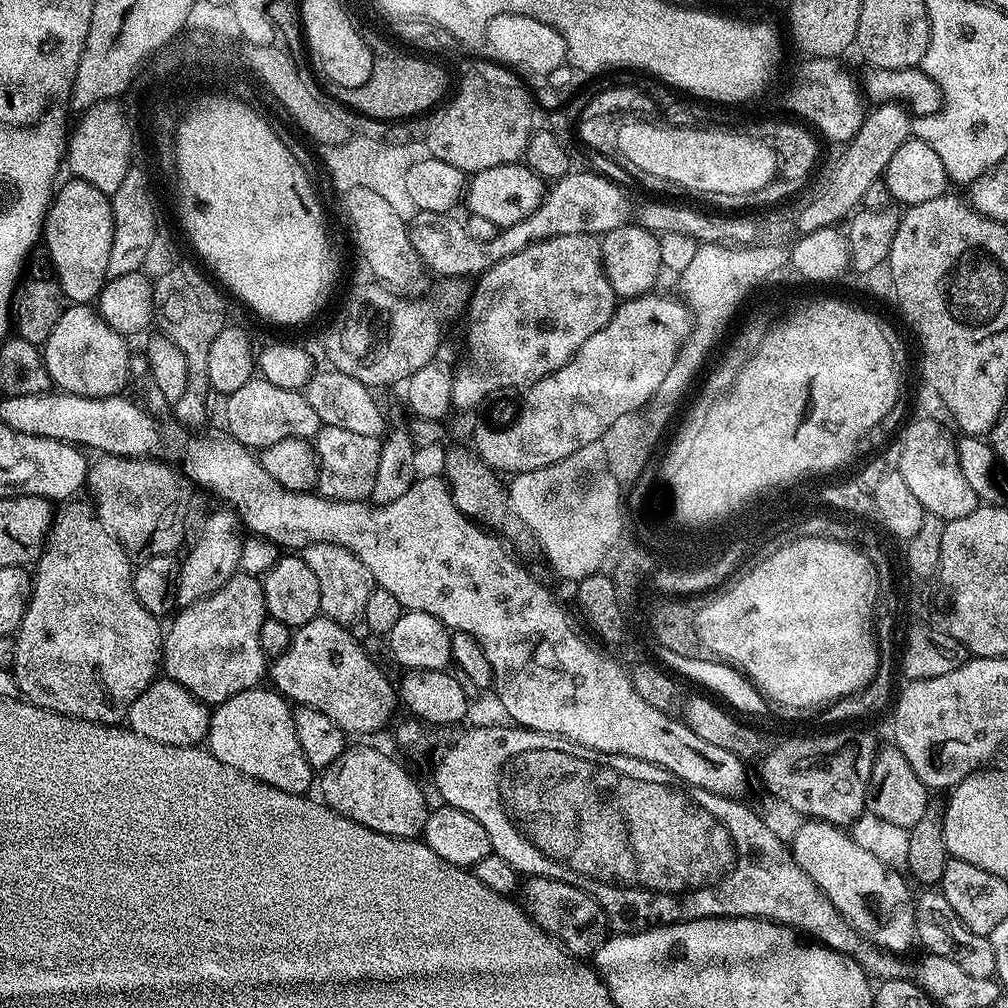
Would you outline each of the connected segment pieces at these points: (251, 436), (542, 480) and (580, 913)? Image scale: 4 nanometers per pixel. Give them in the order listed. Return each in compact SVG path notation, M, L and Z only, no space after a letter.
M263 378L248 380L246 386L238 386L238 390L227 393L226 400L228 405L224 408L224 416L228 419L228 435L253 450L269 448L274 442L286 438L308 440L315 437L322 427L317 411L310 406L303 391L286 390Z
M582 446L550 466L515 473L511 480L507 485L509 502L520 524L540 539L549 566L571 582L591 576L591 568L604 557L604 547L625 531L624 512L616 504L622 494L612 488L610 474L604 472L604 452Z
M543 874L533 875L533 880L523 881L524 900L522 907L529 918L540 927L547 936L563 946L571 956L577 958L595 957L596 951L610 935L608 915L604 907L596 901L595 896L583 892L575 884L561 880L551 880Z

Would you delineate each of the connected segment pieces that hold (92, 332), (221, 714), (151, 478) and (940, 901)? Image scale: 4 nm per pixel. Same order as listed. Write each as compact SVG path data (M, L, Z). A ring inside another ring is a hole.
M72 304L65 307L50 338L42 345L42 351L50 378L59 391L102 398L118 396L125 391L123 388L128 384L128 344L125 337L100 317L95 307Z
M257 686L250 690L242 690L242 694L234 694L234 698L226 698L226 702L217 704L211 709L206 747L214 758L218 758L218 762L234 766L234 770L258 782L266 782L278 790L295 796L305 795L311 784L313 787L314 769L306 762L306 754L302 754L302 746L294 730L292 713L289 701L271 687Z
M101 455L88 469L86 492L92 495L91 507L102 526L122 546L133 562L155 556L170 556L186 540L184 519L193 489L179 467L171 468L160 460L139 456Z
M924 890L915 897L916 905L916 940L925 949L925 953L946 958L955 962L961 970L966 970L974 978L993 978L996 975L994 962L994 946L991 939L982 934L976 934L966 926L965 922L954 912L954 907L944 897L940 890Z

